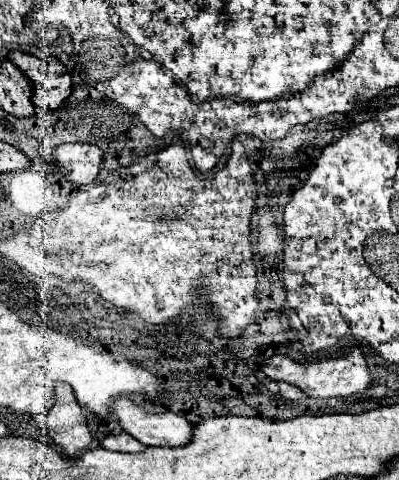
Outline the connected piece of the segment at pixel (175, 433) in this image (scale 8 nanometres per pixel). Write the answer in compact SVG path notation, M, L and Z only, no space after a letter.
M117 397L113 401L111 413L121 429L143 445L177 447L189 443L191 439L193 425L185 417L171 411L153 413L127 397Z

